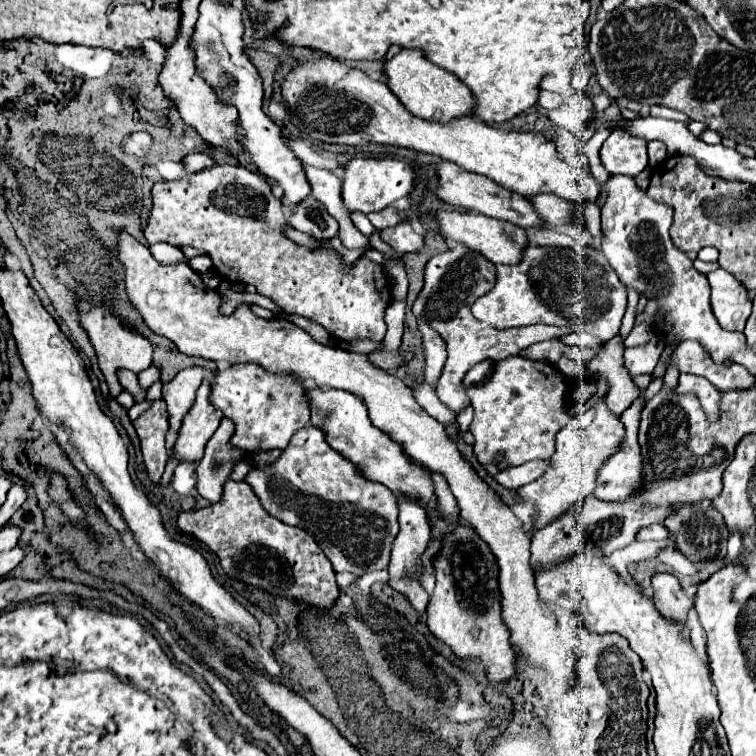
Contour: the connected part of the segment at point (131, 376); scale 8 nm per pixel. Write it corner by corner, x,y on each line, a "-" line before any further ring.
120,370
120,372
118,372
118,376
120,376
120,382
122,382
124,390
130,390
130,392
136,396
136,402
138,402
138,398
146,396
146,394
140,390
140,386
138,386
138,376
136,376
134,372

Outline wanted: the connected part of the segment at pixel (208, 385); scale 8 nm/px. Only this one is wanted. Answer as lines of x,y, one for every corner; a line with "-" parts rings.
210,370
206,374
208,378
202,382
198,394
196,394
196,404
192,406
192,410
186,414
184,422
182,422
182,430
176,442
176,450
174,454
178,456
180,462
184,460
200,460
204,456
204,448
206,442
212,438
212,432
216,432
216,428
220,426
220,420
224,416
220,416
220,410
212,408
212,404
208,404
208,396
212,390
212,380
216,376
214,370

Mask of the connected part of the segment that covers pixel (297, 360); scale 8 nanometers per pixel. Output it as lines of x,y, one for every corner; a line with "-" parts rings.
122,232
118,238
118,248
120,248
120,262
126,270
126,290
128,290
128,298
132,302
132,306
142,314
144,322
148,324
148,328
152,328
152,332
162,334
166,338
170,338
180,352
190,354
190,356
202,356
202,358
210,358
210,360
226,360
230,364
240,364
240,362
254,362
260,364
264,368
268,368
270,372
276,374
296,374
298,378
302,378
306,384
310,386
318,386
318,388
338,388
338,390
348,390
352,394
358,394
360,398
364,398
364,402
368,404
370,410
370,418
374,422
374,426
378,426
380,430
388,432
388,436
402,444
402,448
416,458
418,462
426,464
430,468
430,472
436,472
440,476
444,476
444,480
448,482
456,504
460,508
460,516
472,524
476,528
476,532
480,534
480,538
490,546
492,554
496,556
496,564
500,568
500,596
502,596
502,616
506,626
510,628
510,644
520,650
530,662
536,662
540,666
544,666
548,672
552,672
556,678
564,678
566,684
572,682
574,678
574,658
570,654
564,654
564,660
556,658
556,650
550,644
550,638
554,634
556,628
556,618
554,618
554,604
550,602
542,602
538,598
538,588
534,582
534,574
530,568
530,536
524,530
524,524
512,514
512,510
502,502
502,498
478,476
478,470
462,456
458,442
452,440
446,434
444,424
440,424
436,418
432,418
416,400
412,390
400,380
390,376
388,372
380,372
380,368
372,366
368,362
366,354
356,354
356,352
348,352
342,348
334,348
334,346
326,346
316,342
308,332
304,332
302,328
298,328
296,324
288,322
288,320
264,320
258,318
246,304
240,304
236,308
234,314
230,316
222,316
220,314
220,304
222,298
216,290
208,288
200,276
188,266
188,264
170,264
164,266
160,264
152,252
142,246
140,242
136,242
130,234

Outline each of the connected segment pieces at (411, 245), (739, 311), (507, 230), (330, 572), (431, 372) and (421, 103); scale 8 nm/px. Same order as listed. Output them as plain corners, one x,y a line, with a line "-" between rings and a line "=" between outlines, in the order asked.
404,220
392,228
382,230
382,240
392,246
396,252
418,252
424,248
424,232
412,222
=
718,268
708,274
712,286
712,312
724,330
744,330
752,312
748,290
726,270
=
438,212
436,218
440,220
440,234
444,240
448,240
450,244
468,244
468,248
478,250
494,264
516,264
522,258
524,248
532,246
532,242
526,238
526,230
512,222
496,220
474,212
=
228,480
218,504
182,512
178,526
220,556
220,568
226,576
242,580
244,584
264,588
274,596
294,598
298,604
312,604
320,610
332,606
340,594
332,562
324,556
314,536
304,528
294,528
268,516
244,480
=
418,322
418,328
420,328
422,340
424,340
424,352
426,352
426,368
424,368
426,382
430,386
434,386
436,378
442,372
444,360
446,360
446,344
440,338
440,334
436,334
434,328
428,328
428,324
=
402,50
392,60
386,60
384,72
388,76
388,88
398,96
398,100
414,114
430,122
444,122
472,116
474,114
474,96
468,86
452,72
424,60
418,50

